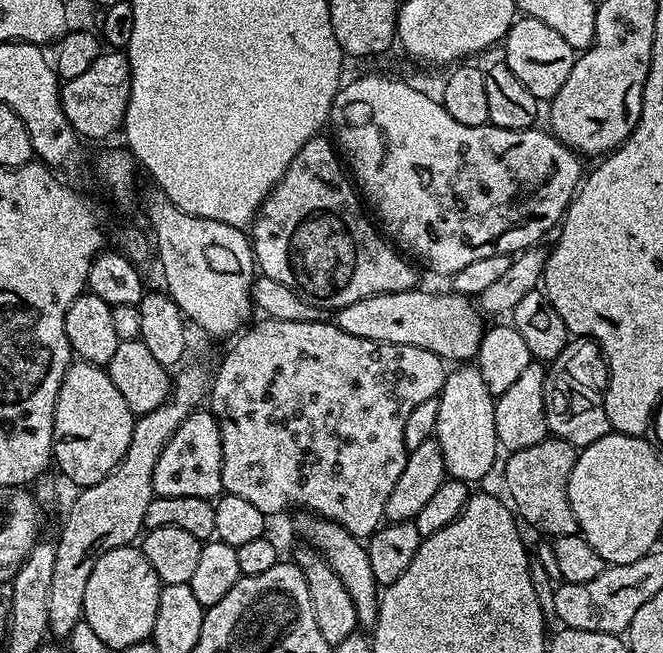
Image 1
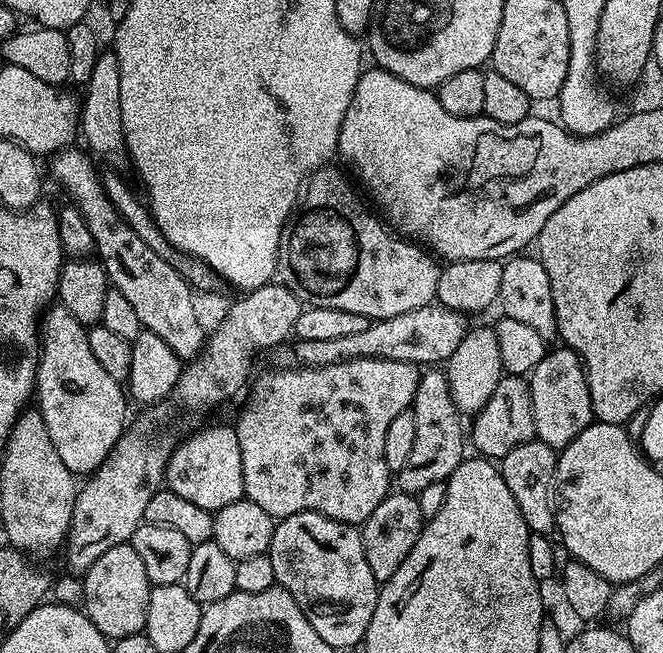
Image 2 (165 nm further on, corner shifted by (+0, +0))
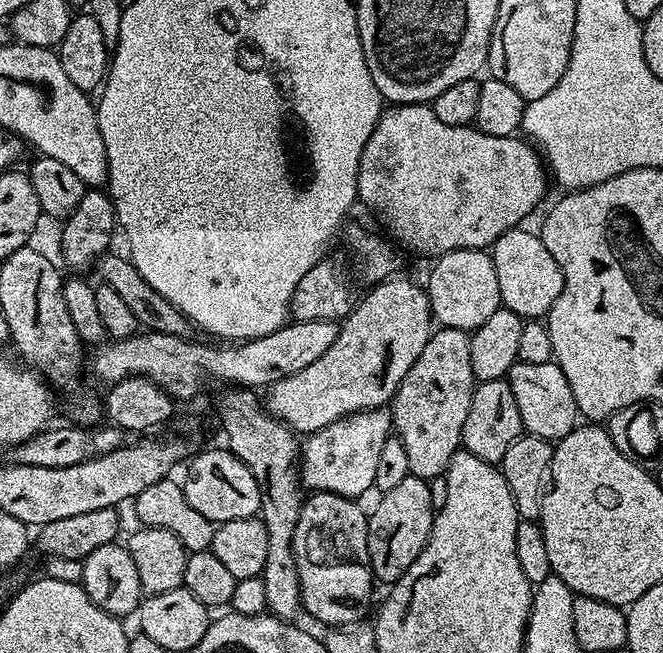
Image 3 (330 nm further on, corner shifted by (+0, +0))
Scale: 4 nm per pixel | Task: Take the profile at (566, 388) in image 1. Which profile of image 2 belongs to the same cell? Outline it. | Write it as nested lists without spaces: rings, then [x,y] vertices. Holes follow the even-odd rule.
[[[567,346],[545,351],[542,362],[530,374],[528,389],[534,406],[536,439],[557,450],[566,447],[588,424],[593,423],[592,403],[588,379],[584,373],[584,361],[580,355]]]

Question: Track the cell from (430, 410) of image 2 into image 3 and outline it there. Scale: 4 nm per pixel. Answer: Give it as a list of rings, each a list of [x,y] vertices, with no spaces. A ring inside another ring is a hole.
[[[437,327],[390,401],[392,426],[402,446],[406,446],[410,473],[423,480],[443,476],[454,454],[461,451],[462,426],[466,414],[470,414],[470,402],[478,383],[470,366],[471,341],[467,332]]]

